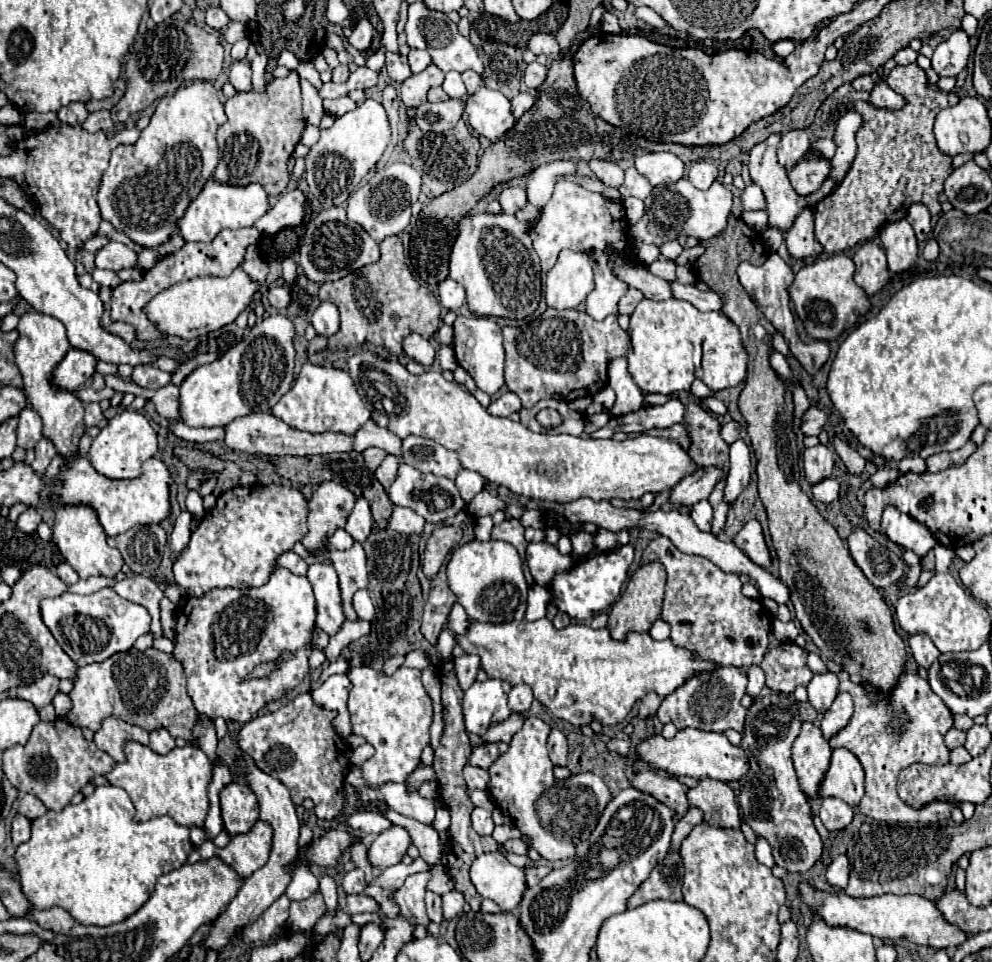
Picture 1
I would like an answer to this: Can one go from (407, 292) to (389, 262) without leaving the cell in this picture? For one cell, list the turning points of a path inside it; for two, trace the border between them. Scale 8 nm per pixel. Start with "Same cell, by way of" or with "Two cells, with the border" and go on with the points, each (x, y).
Same cell, by way of (395, 281)

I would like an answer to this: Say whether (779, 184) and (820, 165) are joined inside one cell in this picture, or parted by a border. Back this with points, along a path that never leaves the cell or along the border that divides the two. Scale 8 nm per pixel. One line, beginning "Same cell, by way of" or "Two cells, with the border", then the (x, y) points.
Two cells, with the border (787, 171), (790, 184), (802, 196), (807, 196), (819, 190), (824, 180), (830, 175)

